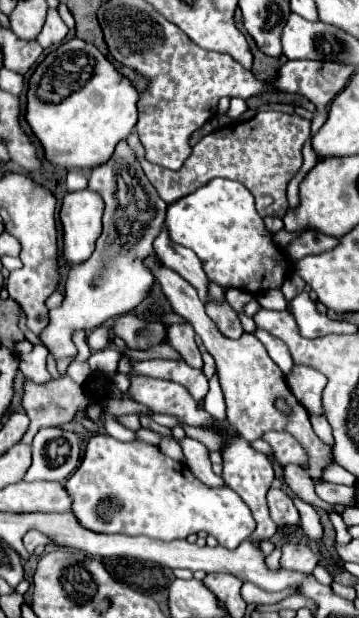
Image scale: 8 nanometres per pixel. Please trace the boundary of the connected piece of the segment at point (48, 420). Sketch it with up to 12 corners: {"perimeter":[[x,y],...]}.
{"perimeter":[[61,358],[61,378],[23,382],[21,406],[31,442],[43,426],[63,426],[87,408],[85,392],[67,376]]}

